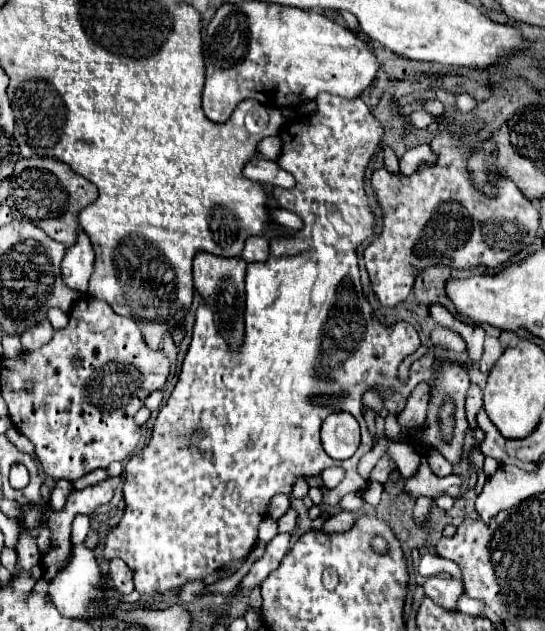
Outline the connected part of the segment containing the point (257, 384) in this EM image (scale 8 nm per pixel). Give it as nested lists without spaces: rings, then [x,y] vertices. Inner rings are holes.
[[[319,94],[317,98],[317,114],[309,116],[307,120],[299,120],[299,122],[287,122],[281,130],[281,140],[283,140],[283,152],[277,160],[277,164],[281,168],[285,168],[287,172],[291,172],[297,180],[295,188],[283,189],[275,188],[273,192],[273,198],[277,200],[277,204],[293,214],[297,214],[301,220],[303,220],[303,228],[299,230],[299,234],[303,236],[303,240],[307,242],[309,240],[309,250],[297,254],[297,256],[271,256],[267,262],[251,262],[247,266],[247,278],[245,278],[245,336],[243,336],[243,344],[235,350],[231,344],[227,344],[225,338],[219,336],[217,326],[213,321],[213,312],[209,306],[201,304],[197,308],[197,320],[195,320],[195,330],[193,330],[193,340],[191,340],[191,346],[189,346],[189,352],[183,360],[183,372],[179,374],[179,382],[169,398],[169,402],[163,406],[163,410],[159,412],[157,420],[155,420],[155,426],[153,426],[153,432],[151,432],[151,440],[149,444],[137,454],[137,456],[131,456],[127,466],[125,466],[125,472],[127,472],[127,484],[125,484],[125,514],[119,522],[117,528],[109,530],[109,534],[105,536],[105,558],[107,560],[113,560],[113,558],[121,558],[125,560],[125,564],[129,566],[129,570],[133,570],[133,582],[135,582],[135,590],[141,594],[141,596],[151,596],[155,592],[163,594],[167,590],[173,590],[173,588],[179,588],[183,582],[191,580],[191,578],[197,578],[201,580],[203,576],[207,574],[213,574],[215,570],[229,570],[233,568],[233,564],[241,558],[245,558],[253,546],[257,544],[257,530],[259,530],[259,524],[261,520],[267,516],[267,506],[271,502],[271,498],[275,494],[291,494],[291,488],[295,484],[297,478],[303,478],[303,476],[319,476],[325,468],[331,468],[331,466],[339,466],[345,470],[345,478],[341,480],[341,484],[333,490],[323,490],[323,504],[339,504],[341,498],[347,494],[347,492],[365,492],[365,486],[367,482],[357,474],[357,462],[363,454],[367,454],[371,448],[373,448],[373,440],[371,440],[371,434],[367,432],[367,424],[361,416],[361,396],[365,390],[375,390],[381,400],[383,400],[383,406],[387,412],[393,412],[395,416],[403,410],[405,402],[407,402],[407,396],[411,394],[411,390],[419,384],[419,382],[427,382],[431,386],[431,396],[429,396],[429,406],[427,406],[427,418],[425,418],[425,424],[417,430],[413,430],[409,434],[411,444],[421,452],[421,454],[427,454],[429,450],[439,450],[447,462],[451,462],[453,466],[461,460],[461,454],[463,454],[463,440],[465,440],[465,434],[471,432],[473,438],[477,442],[483,440],[483,430],[479,426],[471,428],[467,418],[465,418],[465,392],[469,388],[469,376],[467,372],[455,362],[455,360],[441,360],[437,358],[437,354],[429,352],[425,354],[423,358],[415,360],[409,368],[409,378],[405,382],[399,380],[399,364],[401,364],[401,358],[407,358],[409,354],[413,354],[419,346],[419,336],[415,332],[415,328],[405,322],[405,320],[399,320],[393,325],[385,328],[379,324],[379,320],[373,315],[373,310],[367,302],[367,298],[363,296],[361,292],[361,282],[359,282],[359,268],[357,268],[357,254],[355,254],[355,248],[365,242],[367,238],[373,236],[373,224],[375,224],[375,218],[369,210],[369,198],[365,196],[365,190],[363,190],[363,176],[365,176],[365,166],[369,164],[373,152],[379,148],[381,144],[381,136],[383,136],[383,128],[381,124],[373,118],[373,114],[369,112],[369,108],[365,106],[365,102],[361,98],[355,98],[355,100],[347,100],[347,98],[339,98],[339,96],[331,96],[331,94]],[[445,396],[451,396],[455,400],[455,406],[457,406],[457,412],[455,412],[455,436],[451,440],[451,444],[441,444],[441,438],[439,438],[439,420],[437,420],[437,410],[443,402]],[[333,412],[349,412],[355,416],[355,420],[361,424],[361,444],[357,448],[357,452],[349,458],[349,460],[333,460],[325,454],[323,446],[321,446],[321,440],[319,440],[319,428],[323,424],[323,420],[333,414]]]

